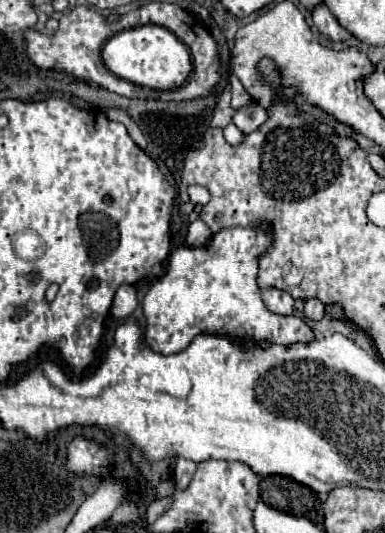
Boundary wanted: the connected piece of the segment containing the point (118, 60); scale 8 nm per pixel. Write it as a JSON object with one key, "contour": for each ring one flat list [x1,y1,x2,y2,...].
{"contour":[[140,25,136,29,126,29,110,37,102,49,106,67,120,79,134,85,152,85,152,89,182,87,192,73,192,61,188,47,176,39,172,31,160,25]]}

